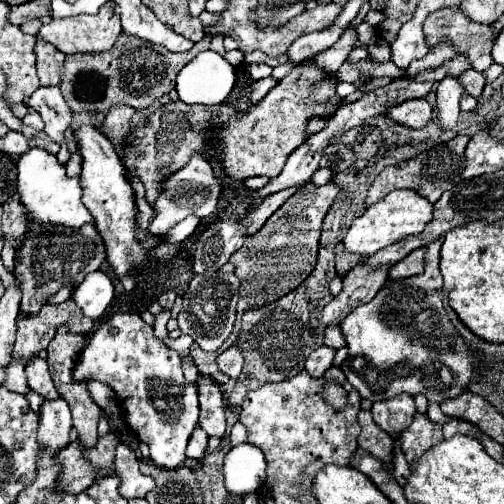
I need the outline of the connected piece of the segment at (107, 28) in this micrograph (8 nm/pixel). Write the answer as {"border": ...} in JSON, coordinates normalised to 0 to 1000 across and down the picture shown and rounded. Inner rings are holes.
{"border":[[[214,6],[198,14],[190,30],[151,30],[151,34],[127,34],[127,38],[103,38],[95,50],[83,50],[79,73],[95,85],[103,85],[115,101],[143,109],[143,105],[194,105],[210,101],[226,89],[230,73],[242,65],[238,34],[226,26],[226,6]]]}

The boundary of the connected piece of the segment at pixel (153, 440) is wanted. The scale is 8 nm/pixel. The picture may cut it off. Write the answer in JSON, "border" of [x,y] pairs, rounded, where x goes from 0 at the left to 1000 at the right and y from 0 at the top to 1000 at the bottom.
{"border":[[[230,621],[175,665],[147,752],[190,752],[226,772],[254,819],[254,843],[298,887],[310,923],[345,931],[365,915],[373,867],[393,843],[393,772],[385,760],[365,756],[357,704],[321,685],[274,621]]]}

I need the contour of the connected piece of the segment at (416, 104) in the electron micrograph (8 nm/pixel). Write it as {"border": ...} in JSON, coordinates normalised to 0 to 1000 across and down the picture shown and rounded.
{"border":[[[813,196],[813,200],[802,200],[794,208],[782,208],[766,220],[766,228],[802,248],[802,252],[813,252],[813,256],[841,256],[857,232],[861,232],[861,220],[857,220],[857,208],[841,196]]]}

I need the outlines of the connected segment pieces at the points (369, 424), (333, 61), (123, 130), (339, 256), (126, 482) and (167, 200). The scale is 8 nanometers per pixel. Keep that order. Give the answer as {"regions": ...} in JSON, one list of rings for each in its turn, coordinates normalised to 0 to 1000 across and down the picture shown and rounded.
{"regions":[[[[718,812],[710,819],[710,839],[718,847],[718,855],[710,863],[710,887],[730,895],[734,903],[750,907],[754,915],[778,919],[778,867],[742,839],[738,819]]],[[[687,54],[683,65],[675,69],[675,77],[647,101],[631,105],[635,113],[635,129],[643,129],[643,137],[659,137],[659,141],[671,141],[671,133],[690,117],[694,101],[702,97],[702,89],[710,85],[710,65],[702,54]]],[[[230,208],[214,220],[198,260],[222,280],[234,284],[238,292],[246,292],[250,284],[258,284],[254,276],[262,272],[262,228],[270,220],[254,208]]],[[[675,482],[675,486],[667,490],[667,514],[663,514],[663,522],[667,522],[667,542],[671,542],[675,550],[683,550],[683,542],[690,542],[698,530],[706,530],[718,514],[722,514],[722,510],[714,510],[714,506],[690,502],[690,498],[683,494],[683,486]]],[[[238,879],[230,887],[230,911],[226,911],[226,938],[238,950],[238,966],[234,974],[250,986],[250,990],[266,990],[266,986],[290,986],[290,978],[298,978],[310,958],[302,946],[290,946],[274,935],[274,907],[270,899]]],[[[381,308],[381,315],[353,339],[345,339],[333,355],[321,359],[317,383],[310,399],[298,407],[302,415],[302,438],[298,438],[298,462],[325,462],[325,454],[337,454],[349,438],[361,438],[373,427],[389,427],[397,435],[421,427],[433,419],[433,391],[437,391],[440,367],[429,355],[429,343],[413,315],[401,308]]]]}

